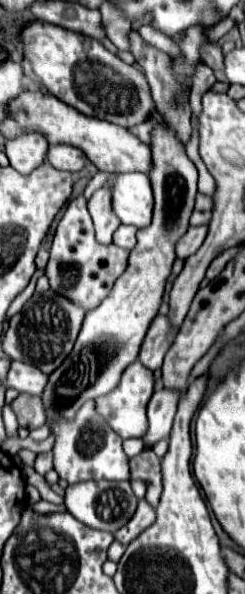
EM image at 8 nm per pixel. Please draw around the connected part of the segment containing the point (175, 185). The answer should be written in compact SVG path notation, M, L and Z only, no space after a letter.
M167 126L153 130L151 152L155 160L155 168L149 176L155 196L153 222L137 232L137 246L129 254L127 270L117 278L107 298L87 312L73 352L49 376L41 394L47 424L73 420L87 400L95 400L117 388L123 370L137 360L143 336L161 306L165 280L175 260L175 244L189 228L197 194L197 168L187 158L185 148L167 132Z

